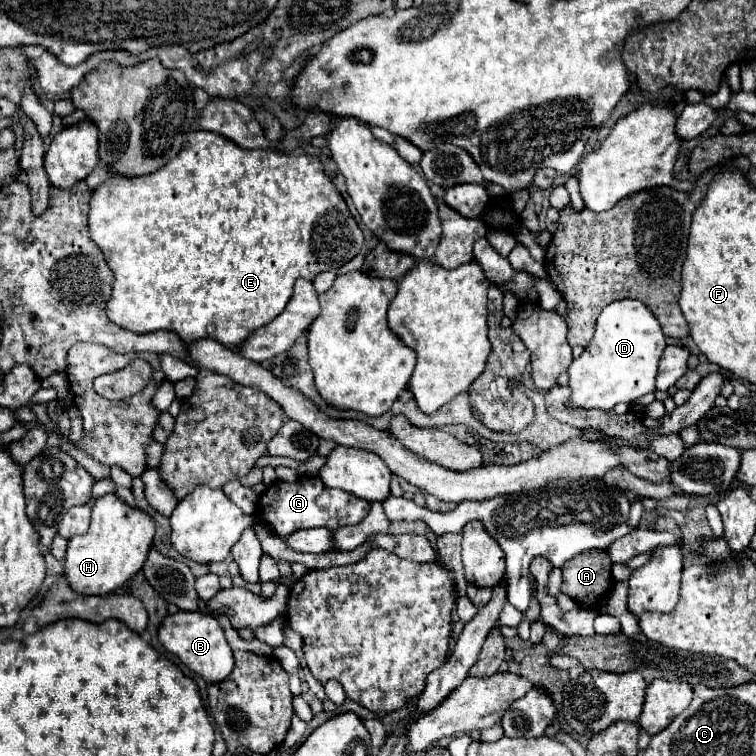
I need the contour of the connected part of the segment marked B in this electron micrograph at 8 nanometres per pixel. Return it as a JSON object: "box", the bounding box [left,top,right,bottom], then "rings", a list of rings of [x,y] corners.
{"box":[158,611,234,683],"rings":[[[178,611],[174,615],[168,617],[170,621],[162,621],[162,625],[158,627],[158,641],[162,643],[162,647],[180,657],[180,661],[194,673],[198,673],[204,681],[208,683],[218,683],[222,679],[226,679],[234,667],[234,657],[232,657],[232,649],[226,643],[224,631],[218,625],[218,621],[212,615],[194,611]]]}

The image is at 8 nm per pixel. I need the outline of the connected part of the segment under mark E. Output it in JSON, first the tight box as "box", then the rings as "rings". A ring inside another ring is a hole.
{"box":[88,131,364,347],"rings":[[[190,131],[184,135],[182,149],[178,155],[166,163],[162,169],[142,175],[142,177],[128,177],[128,175],[114,175],[112,179],[104,181],[100,187],[92,191],[90,199],[90,213],[88,213],[90,237],[94,243],[100,245],[110,269],[114,271],[114,289],[112,299],[108,301],[108,317],[116,325],[134,331],[134,333],[152,333],[158,329],[168,329],[180,335],[184,341],[194,341],[200,337],[210,337],[224,343],[226,347],[236,347],[244,341],[254,329],[270,323],[282,309],[286,307],[292,285],[298,277],[314,279],[318,273],[328,269],[338,269],[356,257],[364,247],[364,235],[352,217],[346,201],[324,173],[324,165],[318,157],[296,155],[296,153],[278,153],[274,149],[242,149],[228,141],[226,137],[218,137],[218,133],[210,131]]]}

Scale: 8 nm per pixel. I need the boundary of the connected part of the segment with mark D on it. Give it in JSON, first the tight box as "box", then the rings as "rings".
{"box":[568,299,666,411],"rings":[[[618,299],[604,307],[604,311],[598,317],[596,333],[590,341],[590,345],[584,349],[584,353],[572,361],[568,375],[570,375],[570,389],[572,399],[570,405],[584,407],[584,409],[606,409],[610,411],[616,403],[632,403],[634,399],[652,393],[656,389],[656,373],[658,373],[658,361],[666,349],[666,335],[654,317],[654,313],[636,299]]]}

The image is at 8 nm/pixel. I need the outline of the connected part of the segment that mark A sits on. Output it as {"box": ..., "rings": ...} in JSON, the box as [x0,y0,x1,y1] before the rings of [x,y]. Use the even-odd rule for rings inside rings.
{"box":[562,549,614,607],"rings":[[[590,549],[576,555],[562,567],[562,593],[580,601],[584,607],[598,603],[612,587],[612,565],[614,563],[610,561],[608,553],[600,549]]]}

